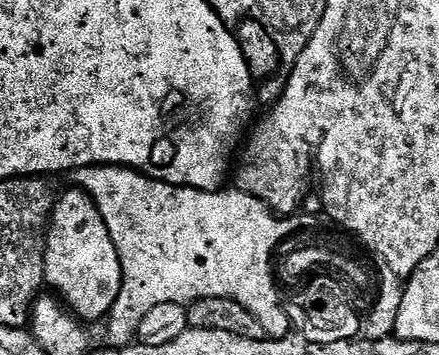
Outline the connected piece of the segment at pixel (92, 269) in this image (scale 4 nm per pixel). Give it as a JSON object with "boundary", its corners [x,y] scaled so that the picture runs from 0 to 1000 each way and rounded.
{"boundary":[[[157,530],[125,566],[123,600],[114,608],[114,634],[105,651],[105,758],[103,803],[116,806],[121,825],[164,876],[171,896],[189,910],[230,910],[248,885],[255,856],[269,839],[278,800],[278,746],[269,730],[269,701],[219,586],[205,549],[191,535]]]}

